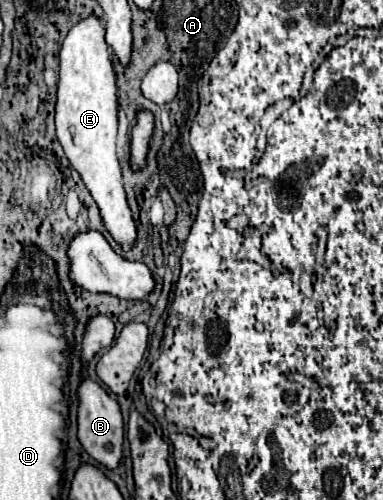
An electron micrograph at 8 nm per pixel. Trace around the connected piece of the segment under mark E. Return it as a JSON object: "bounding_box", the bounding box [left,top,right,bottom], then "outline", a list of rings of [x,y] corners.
{"bounding_box":[56,16,138,252],"outline":[[[94,16],[80,20],[64,38],[60,50],[56,134],[72,168],[78,170],[98,204],[106,230],[124,252],[132,250],[138,240],[138,230],[126,200],[122,170],[116,158],[116,76],[110,62],[110,50],[104,40],[104,26]]]}

